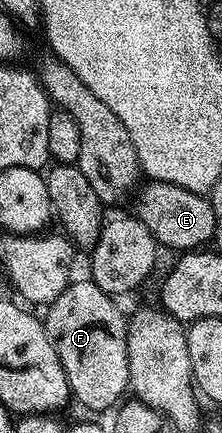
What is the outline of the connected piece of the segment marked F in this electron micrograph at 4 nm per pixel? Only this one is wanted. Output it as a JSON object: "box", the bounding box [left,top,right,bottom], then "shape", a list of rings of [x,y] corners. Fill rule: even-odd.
{"box":[43,279,129,413],"shape":[[[92,279],[84,280],[74,280],[47,306],[46,313],[49,314],[44,314],[43,324],[45,334],[53,340],[53,346],[59,355],[59,363],[63,363],[63,371],[69,384],[72,400],[78,401],[85,409],[94,409],[95,412],[101,413],[104,409],[112,410],[126,396],[129,387],[127,343],[125,342],[127,317],[126,314],[121,314],[120,307],[113,302],[116,300],[110,294],[104,293]]]}

